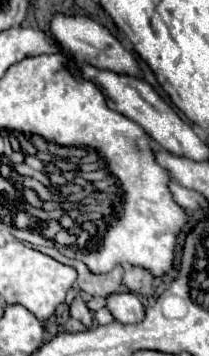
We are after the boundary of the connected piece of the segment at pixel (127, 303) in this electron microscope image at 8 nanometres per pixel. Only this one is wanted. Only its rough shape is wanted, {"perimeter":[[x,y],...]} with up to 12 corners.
{"perimeter":[[123,290],[109,294],[107,310],[123,324],[143,318],[137,294]]}

